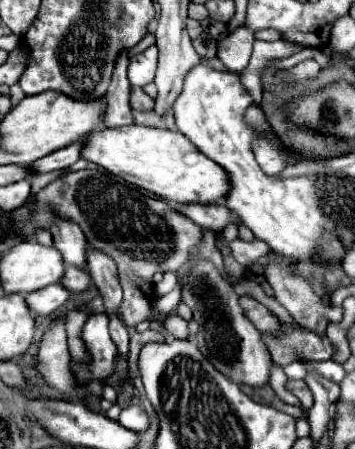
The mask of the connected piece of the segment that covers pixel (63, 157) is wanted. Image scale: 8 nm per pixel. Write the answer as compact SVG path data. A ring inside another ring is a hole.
M77 141L77 143L69 145L69 147L63 147L63 149L57 149L57 151L49 153L49 155L45 155L45 157L41 157L39 161L33 161L33 163L29 163L29 165L33 165L33 167L39 169L37 175L65 169L65 167L73 165L73 163L81 157L81 147L83 147L83 143Z

